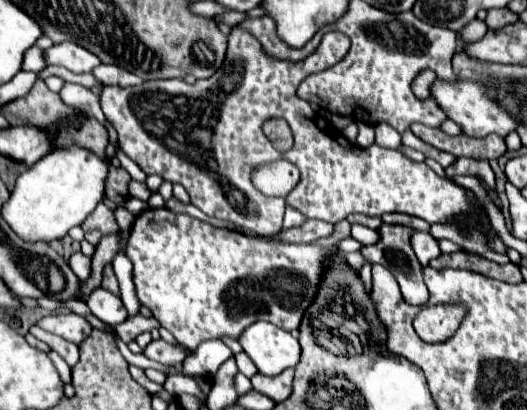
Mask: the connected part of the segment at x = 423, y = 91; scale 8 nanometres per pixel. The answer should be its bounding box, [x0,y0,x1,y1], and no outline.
[413,71,435,99]

